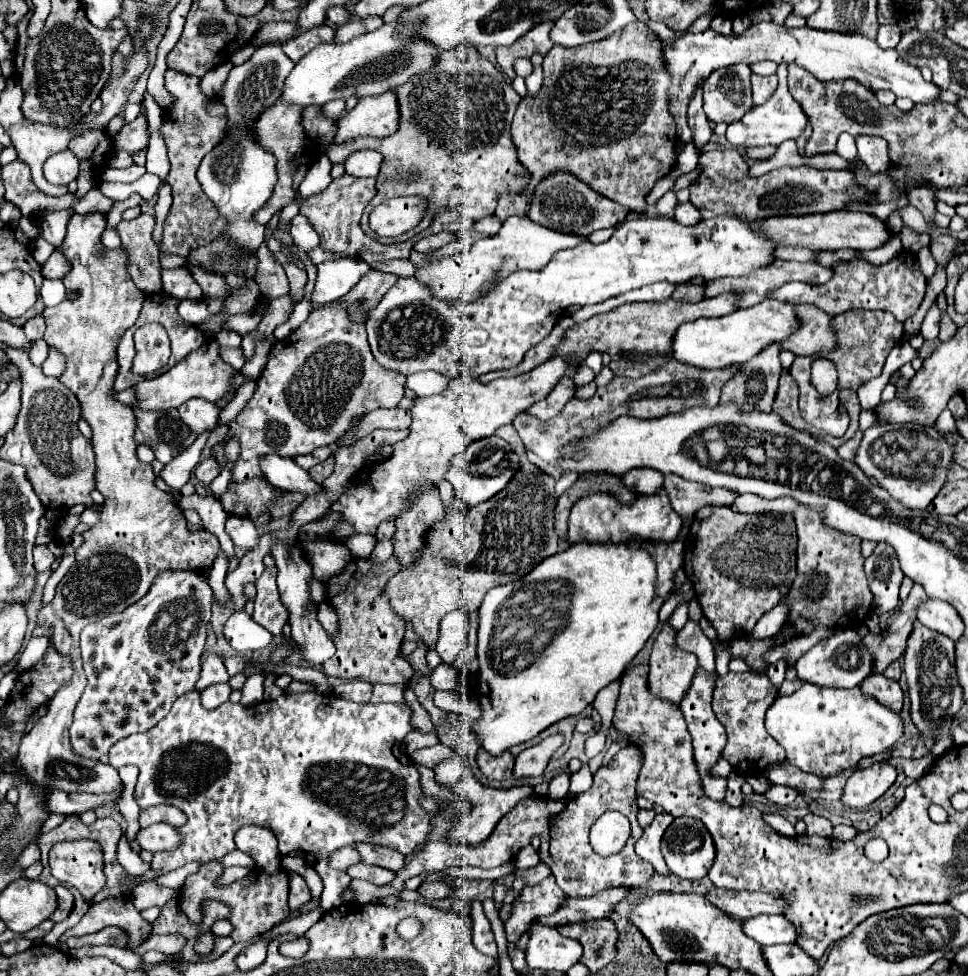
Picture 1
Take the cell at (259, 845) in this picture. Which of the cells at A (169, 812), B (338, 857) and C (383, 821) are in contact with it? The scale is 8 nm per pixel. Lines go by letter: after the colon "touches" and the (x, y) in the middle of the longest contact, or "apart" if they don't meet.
A: apart
B: apart
C: touches (261, 826)

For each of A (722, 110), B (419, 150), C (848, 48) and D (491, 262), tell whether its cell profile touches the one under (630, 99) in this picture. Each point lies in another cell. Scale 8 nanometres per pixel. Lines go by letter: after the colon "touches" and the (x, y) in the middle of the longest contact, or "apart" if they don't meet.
A: apart
B: touches (513, 141)
C: touches (669, 92)
D: touches (514, 215)

